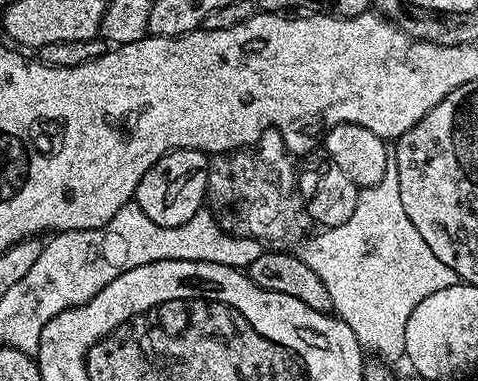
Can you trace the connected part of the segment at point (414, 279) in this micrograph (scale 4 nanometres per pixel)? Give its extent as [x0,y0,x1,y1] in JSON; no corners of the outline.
[303,162,458,362]

